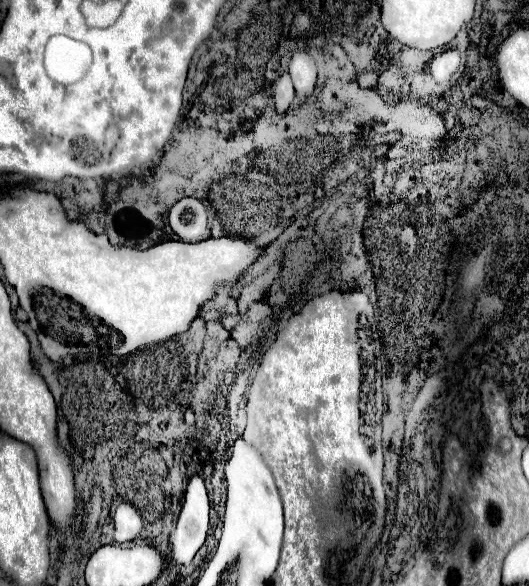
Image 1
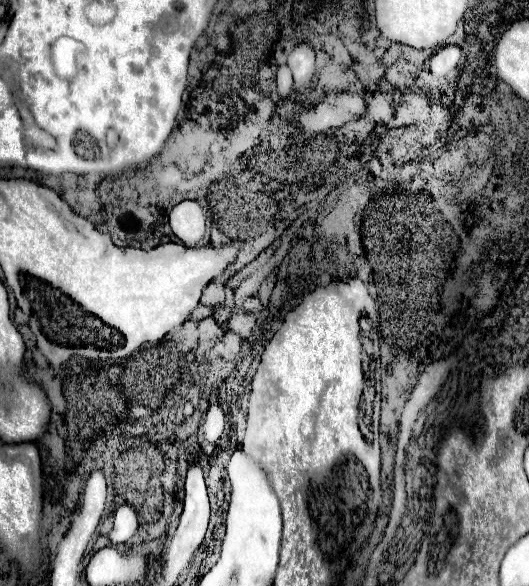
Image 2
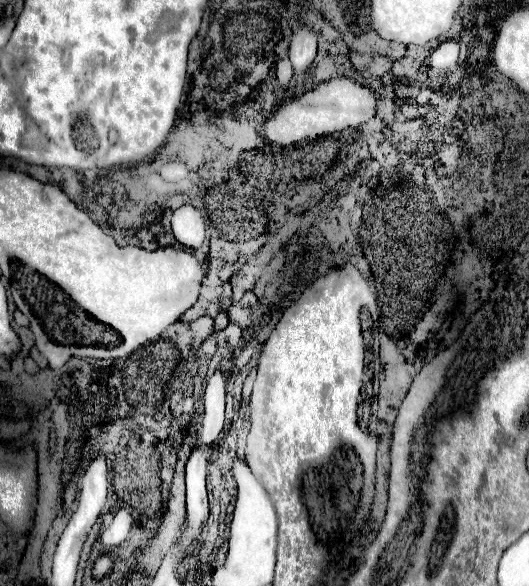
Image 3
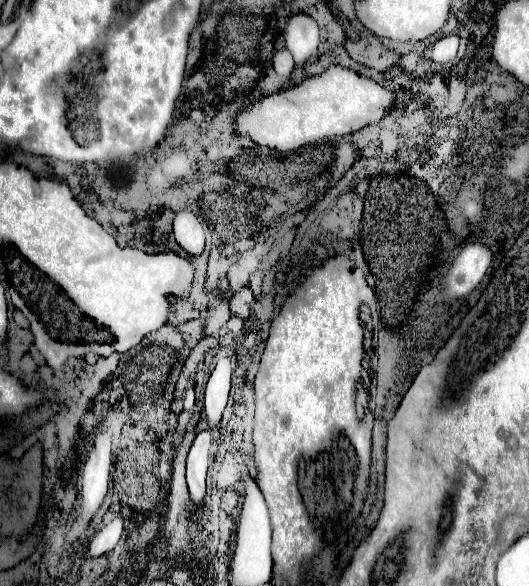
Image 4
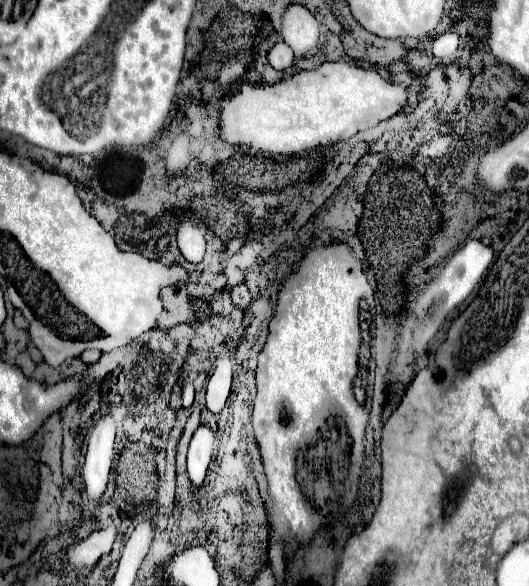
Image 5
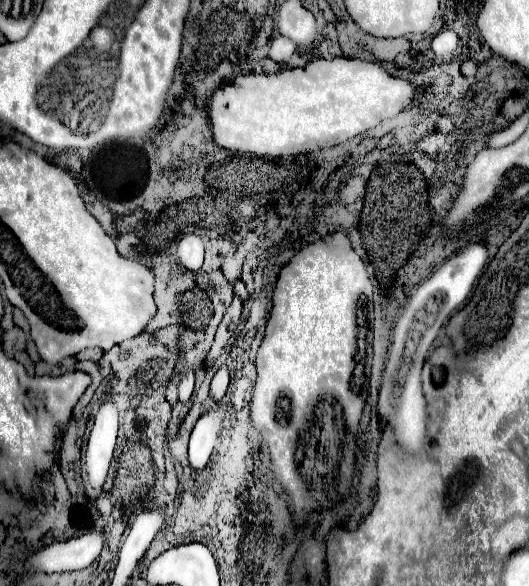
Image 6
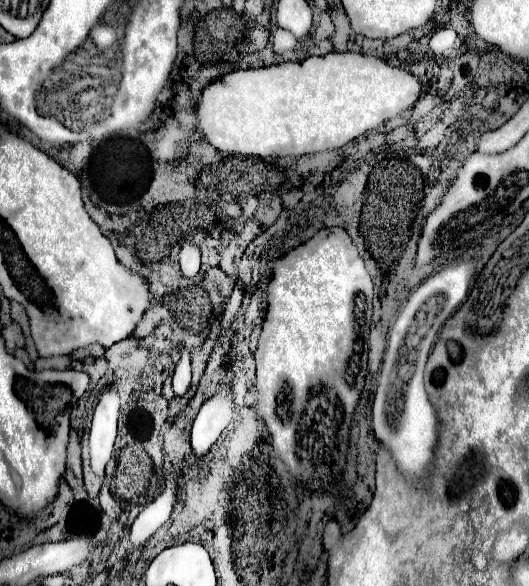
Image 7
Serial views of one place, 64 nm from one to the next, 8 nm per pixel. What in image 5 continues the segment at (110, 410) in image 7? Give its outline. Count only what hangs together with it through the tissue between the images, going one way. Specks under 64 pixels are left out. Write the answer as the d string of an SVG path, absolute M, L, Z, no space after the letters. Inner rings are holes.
M110 414L102 416L90 430L86 460L82 466L82 480L86 486L88 500L92 500L94 504L100 502L100 496L106 490L106 482L110 476L110 464L114 458L114 452L112 452L114 436L116 436L116 426Z

